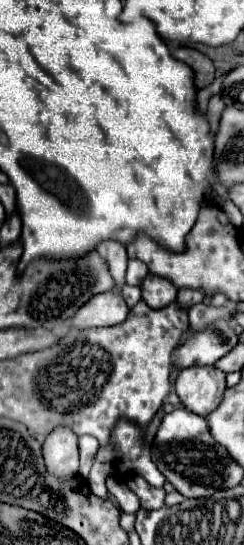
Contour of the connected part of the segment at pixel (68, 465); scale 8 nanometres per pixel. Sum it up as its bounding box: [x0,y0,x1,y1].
[43,425,79,479]

